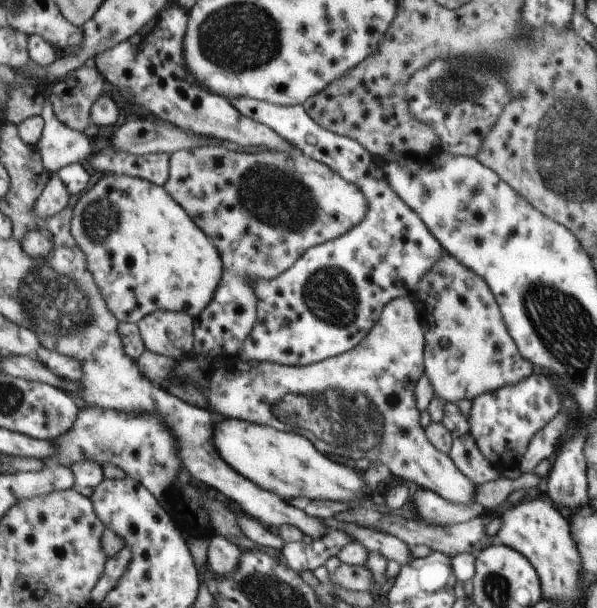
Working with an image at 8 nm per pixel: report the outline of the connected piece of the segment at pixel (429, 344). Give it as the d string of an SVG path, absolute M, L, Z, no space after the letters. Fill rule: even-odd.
M445 252L415 292L417 312L427 322L421 324L425 330L425 376L435 396L447 403L472 401L503 386L525 381L533 374L534 363L523 358L511 338L494 292L485 279L469 268Z

